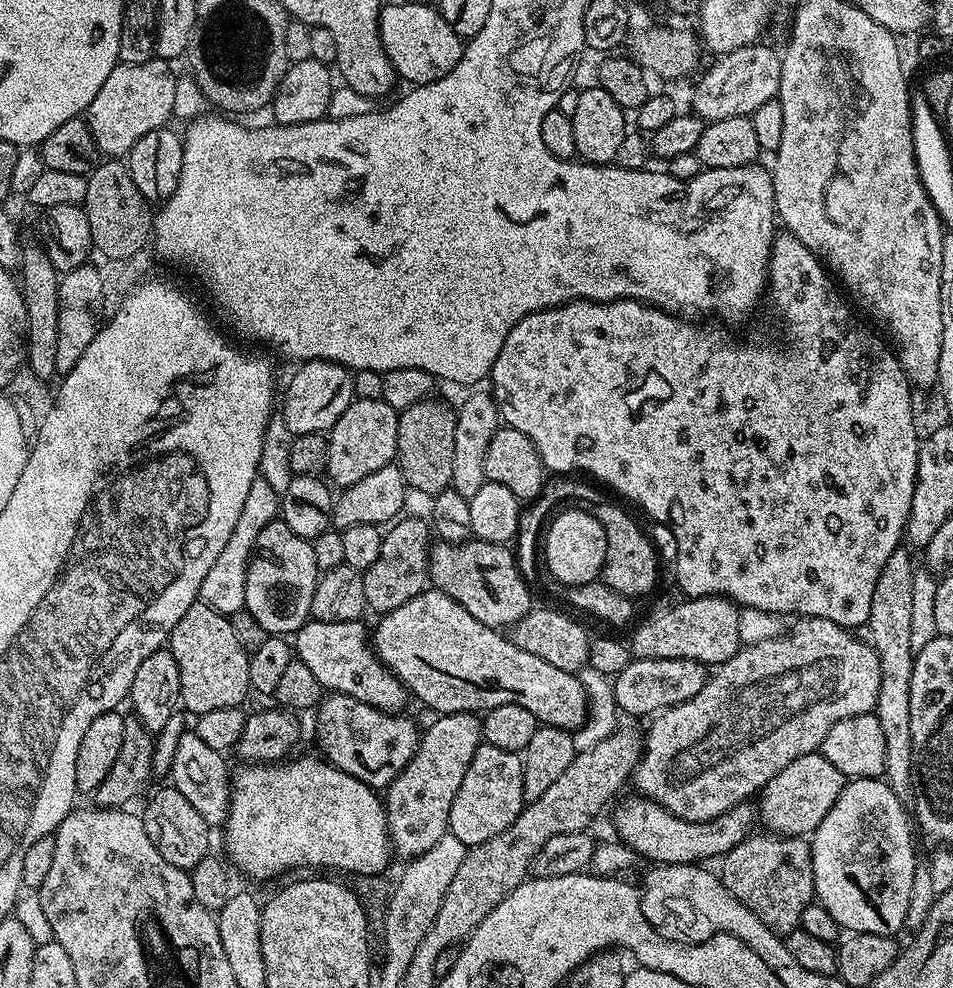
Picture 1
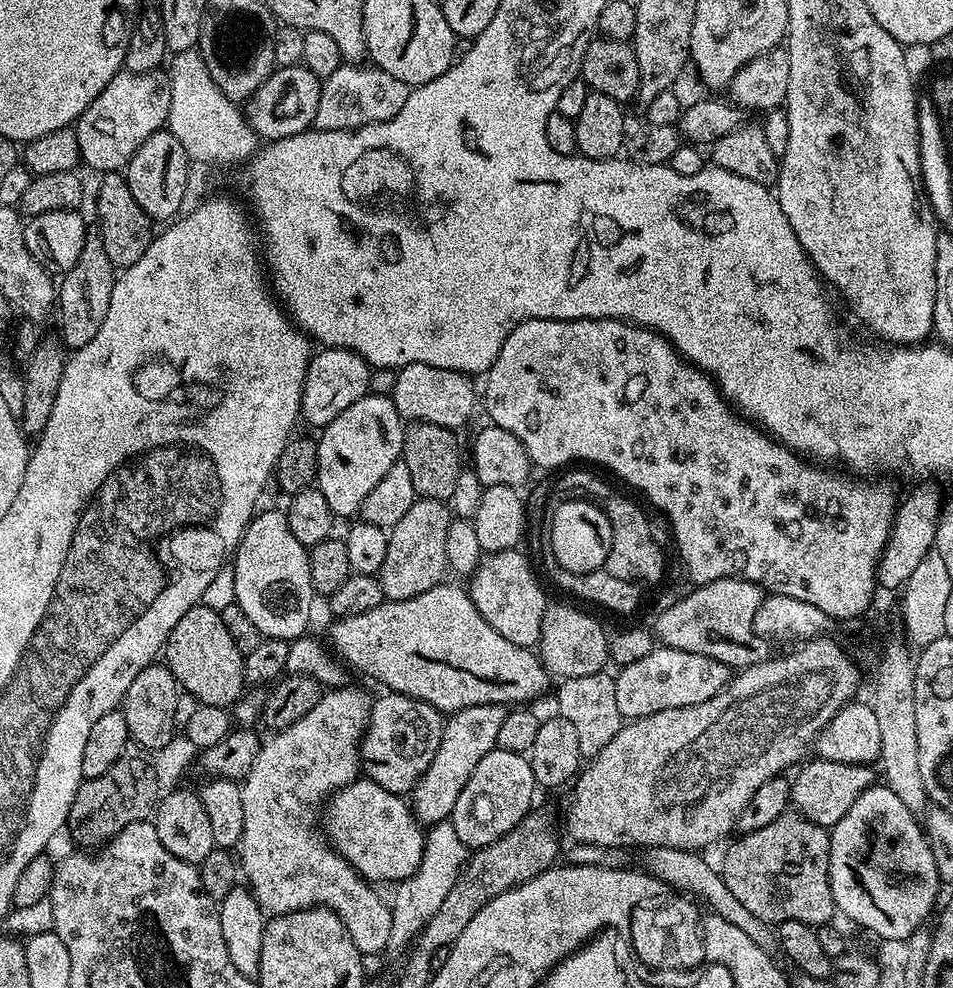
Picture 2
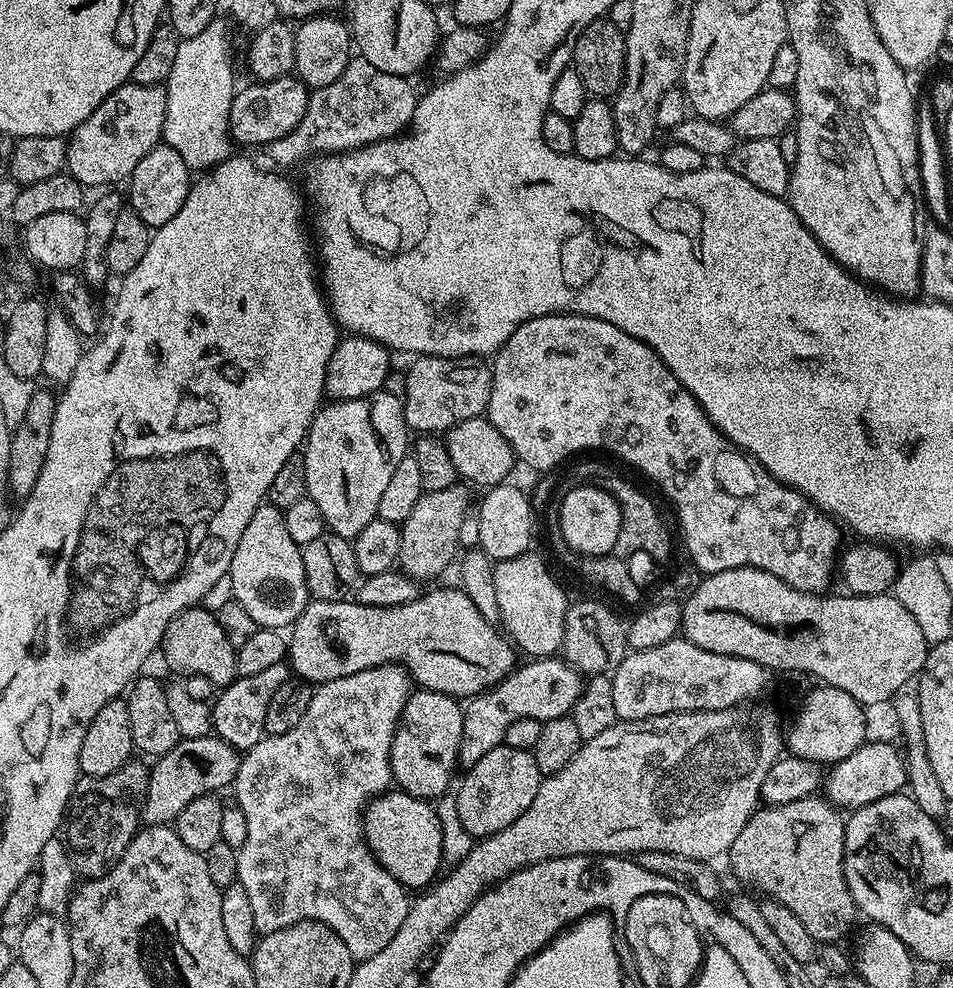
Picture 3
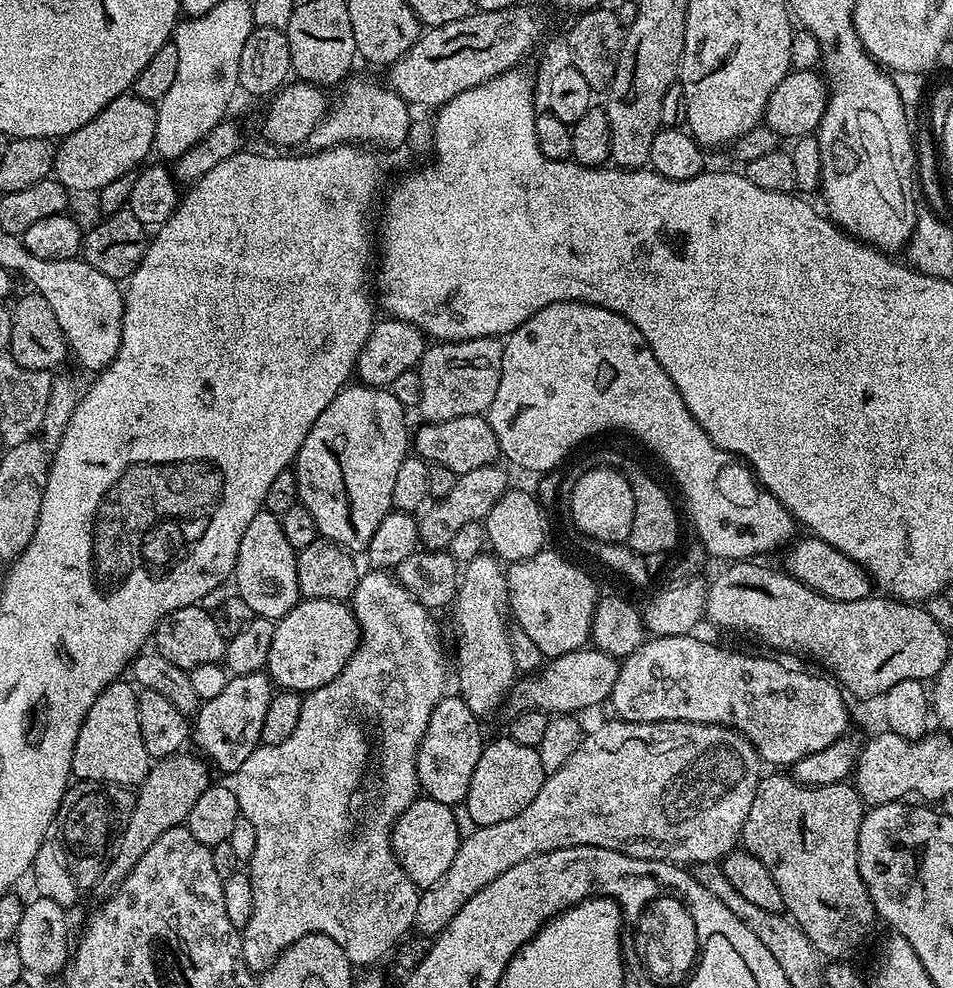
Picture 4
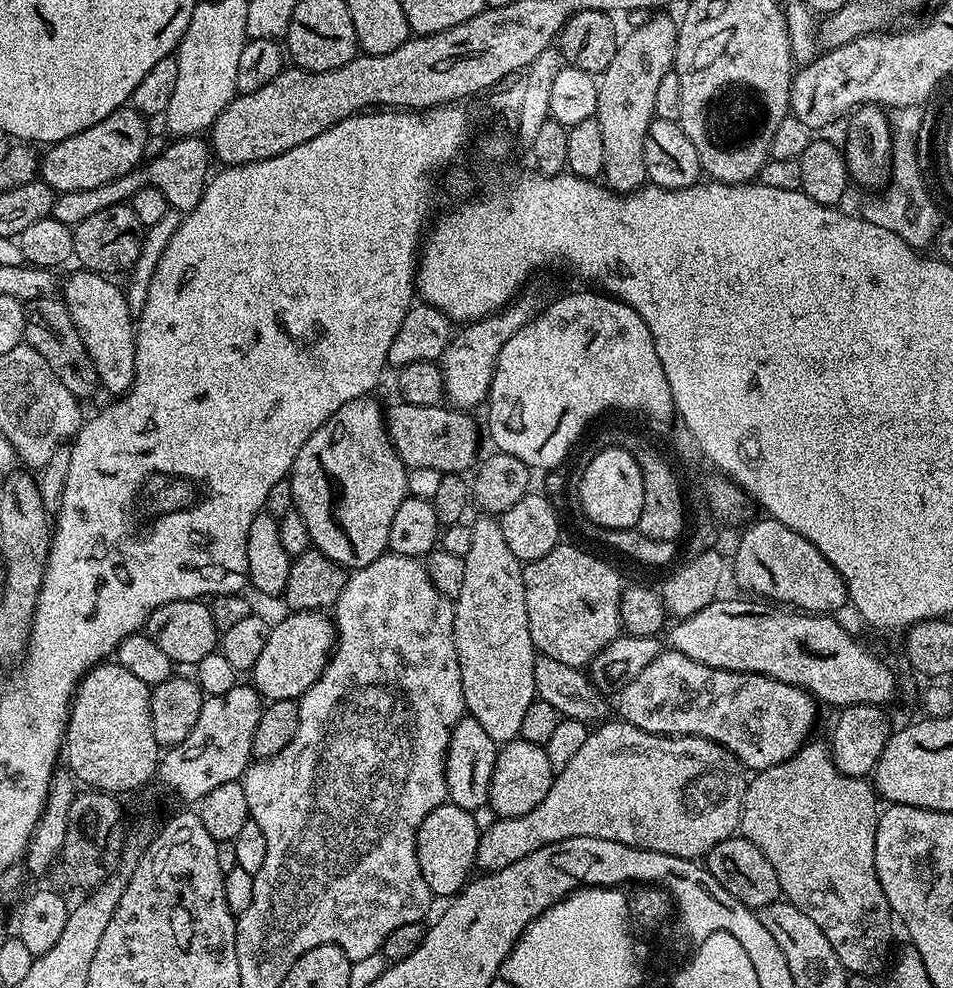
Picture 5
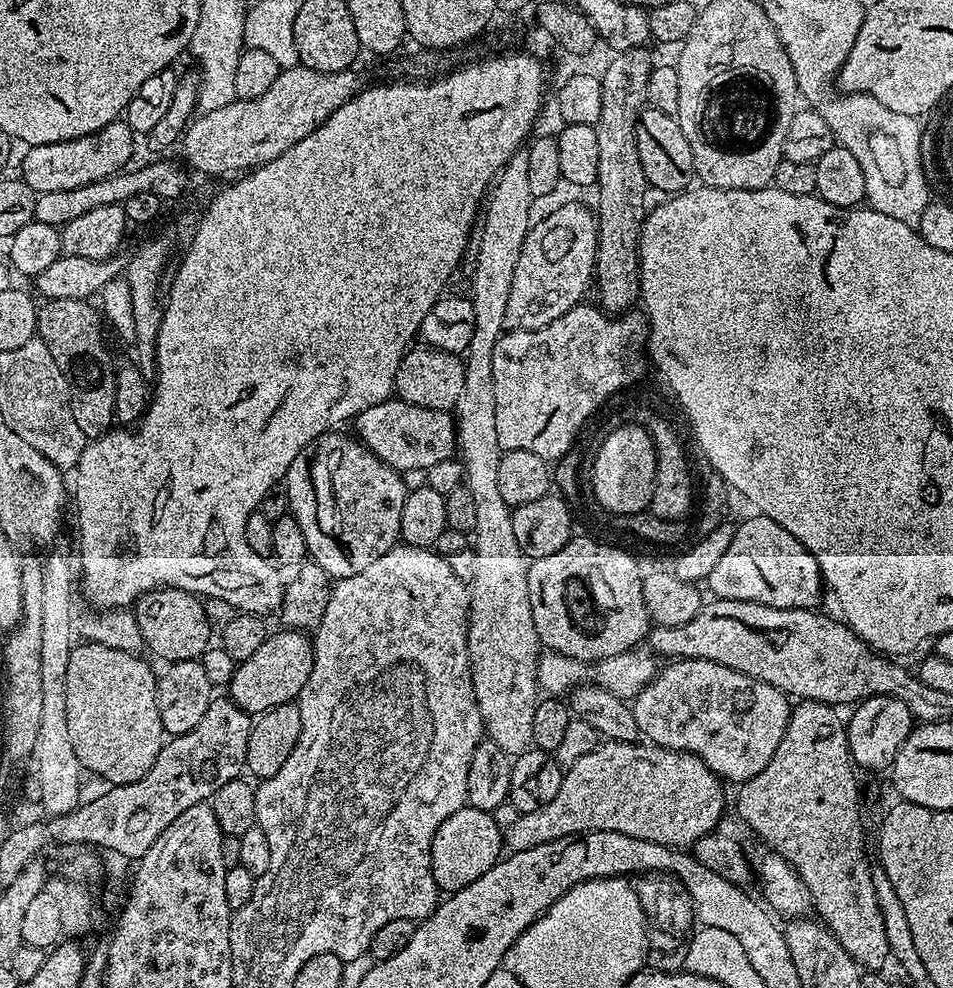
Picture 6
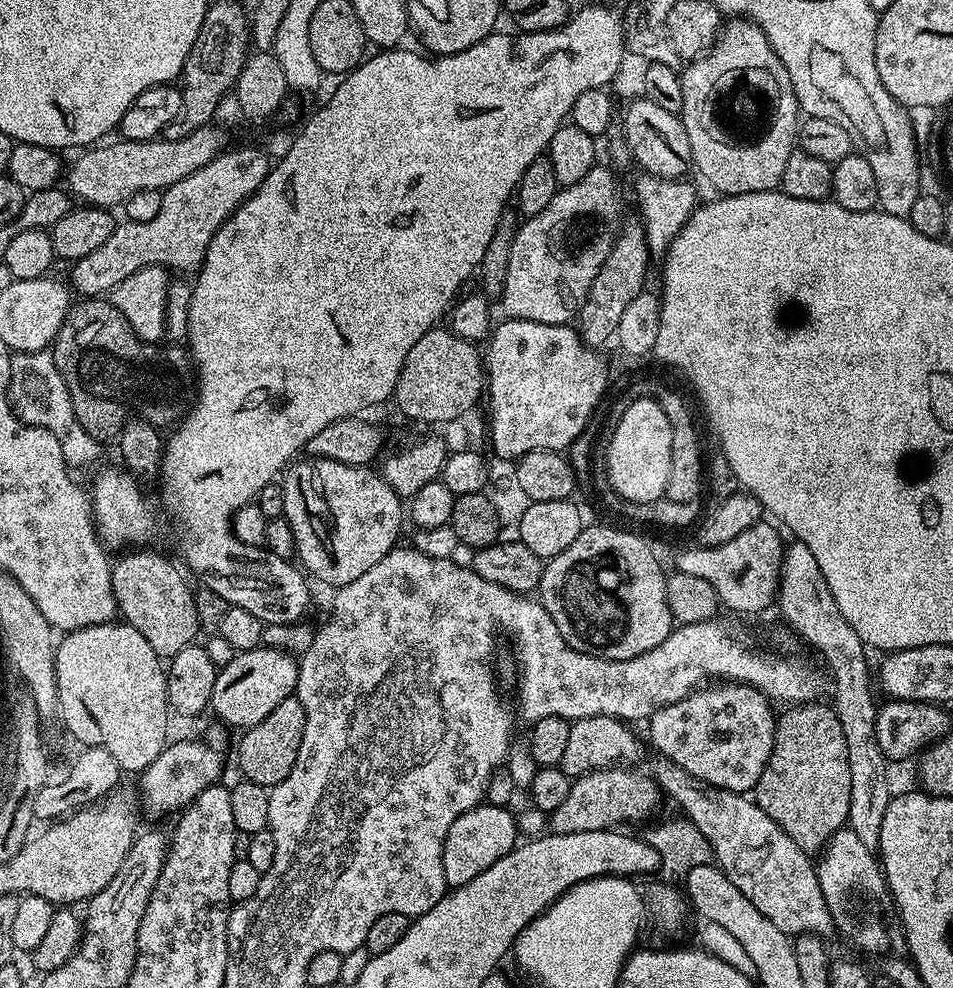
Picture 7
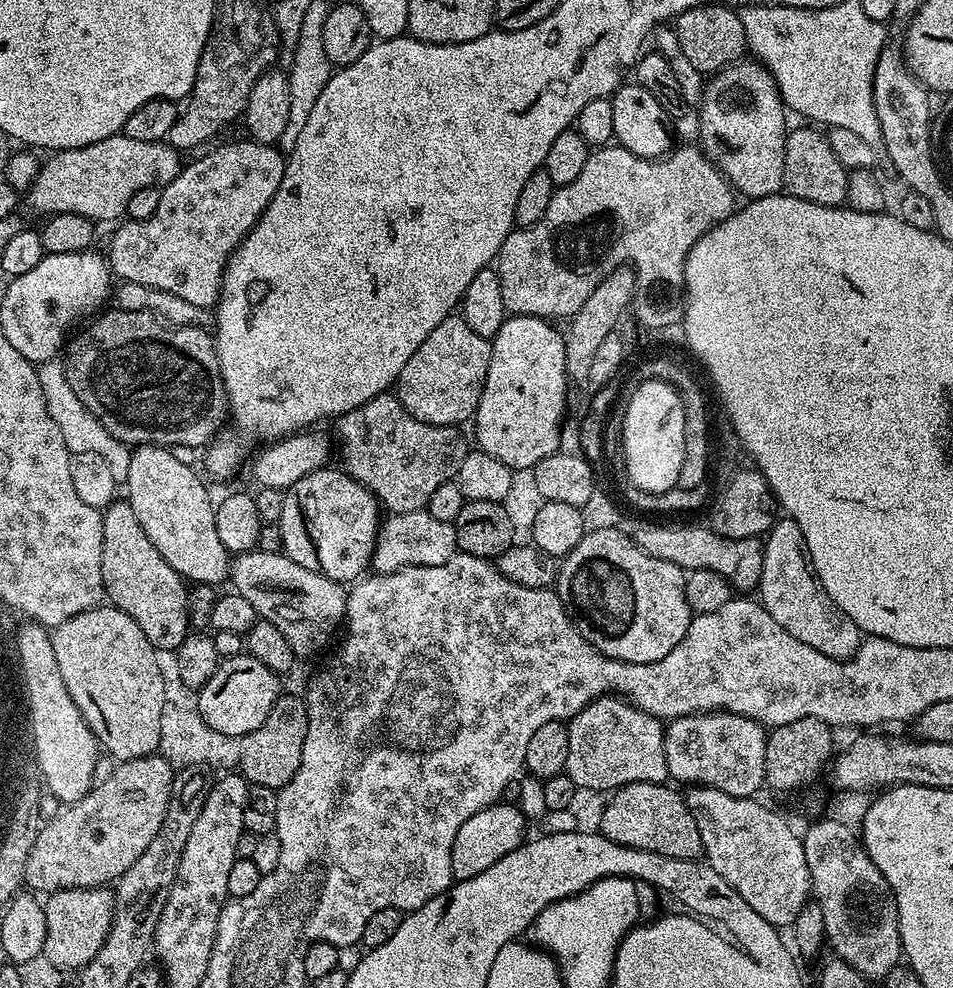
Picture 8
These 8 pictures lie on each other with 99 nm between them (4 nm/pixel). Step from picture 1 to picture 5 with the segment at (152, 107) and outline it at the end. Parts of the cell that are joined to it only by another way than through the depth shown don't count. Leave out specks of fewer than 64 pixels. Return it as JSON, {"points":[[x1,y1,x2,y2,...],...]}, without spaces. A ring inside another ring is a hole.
{"points":[[131,106,106,114,102,122,94,122,94,126,51,145,45,151,48,153,43,153,39,179,59,194,70,190,90,190,93,186,102,186,102,182,114,182,114,178,122,178,122,174,132,171,145,159,148,124,149,121]]}

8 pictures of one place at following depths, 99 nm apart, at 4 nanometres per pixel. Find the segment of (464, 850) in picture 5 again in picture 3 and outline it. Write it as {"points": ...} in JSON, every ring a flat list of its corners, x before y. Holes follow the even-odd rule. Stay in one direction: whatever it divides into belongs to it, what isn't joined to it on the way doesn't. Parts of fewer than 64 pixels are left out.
{"points":[[389,790,382,796,376,797,375,800,371,800,368,803,367,808,364,809,364,840,368,843,368,849,374,854,374,858,380,865,387,870,399,884,403,884,405,889,413,890,412,888,420,888,416,890,424,890,429,887,441,875,442,869,440,866,445,863,443,858,443,842,442,842,442,823,439,822,438,814,435,807,427,799,420,799,418,797,412,797,407,792,401,790]]}

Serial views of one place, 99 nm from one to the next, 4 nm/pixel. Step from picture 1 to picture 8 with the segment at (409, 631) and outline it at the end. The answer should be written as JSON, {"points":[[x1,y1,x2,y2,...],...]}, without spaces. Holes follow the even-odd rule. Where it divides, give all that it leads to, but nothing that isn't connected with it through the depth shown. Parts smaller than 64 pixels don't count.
{"points":[[247,654,221,659,218,670,198,689,196,702,202,718,211,729,221,734,242,737,258,730,270,714,270,706,281,696,281,677,270,666,262,666,258,658]]}

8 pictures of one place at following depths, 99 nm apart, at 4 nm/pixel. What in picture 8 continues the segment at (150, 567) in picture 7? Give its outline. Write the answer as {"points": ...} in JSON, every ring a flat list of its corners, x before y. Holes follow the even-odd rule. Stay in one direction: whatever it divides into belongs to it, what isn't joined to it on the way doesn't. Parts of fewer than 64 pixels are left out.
{"points":[[114,499,103,509,102,515,102,582,105,597,111,607,122,609,134,618,134,622,138,622,138,630,146,634,153,648,176,651,190,631,188,588,184,577,174,571,158,550,154,550,154,542,150,542,150,538,146,538,146,530,138,526,138,518,127,499]]}

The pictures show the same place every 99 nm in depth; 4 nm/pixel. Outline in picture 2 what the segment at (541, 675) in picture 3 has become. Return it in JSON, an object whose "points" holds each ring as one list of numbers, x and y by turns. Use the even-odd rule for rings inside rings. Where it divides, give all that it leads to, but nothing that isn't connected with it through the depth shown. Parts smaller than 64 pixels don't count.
{"points":[[483,704,470,706,451,713,444,721,444,733,438,745,437,753,410,793,410,807,421,825,431,826,451,817,454,802,462,794,462,786,470,782,474,766,486,758,498,742,498,730,502,727,502,718,506,711,503,704]]}

